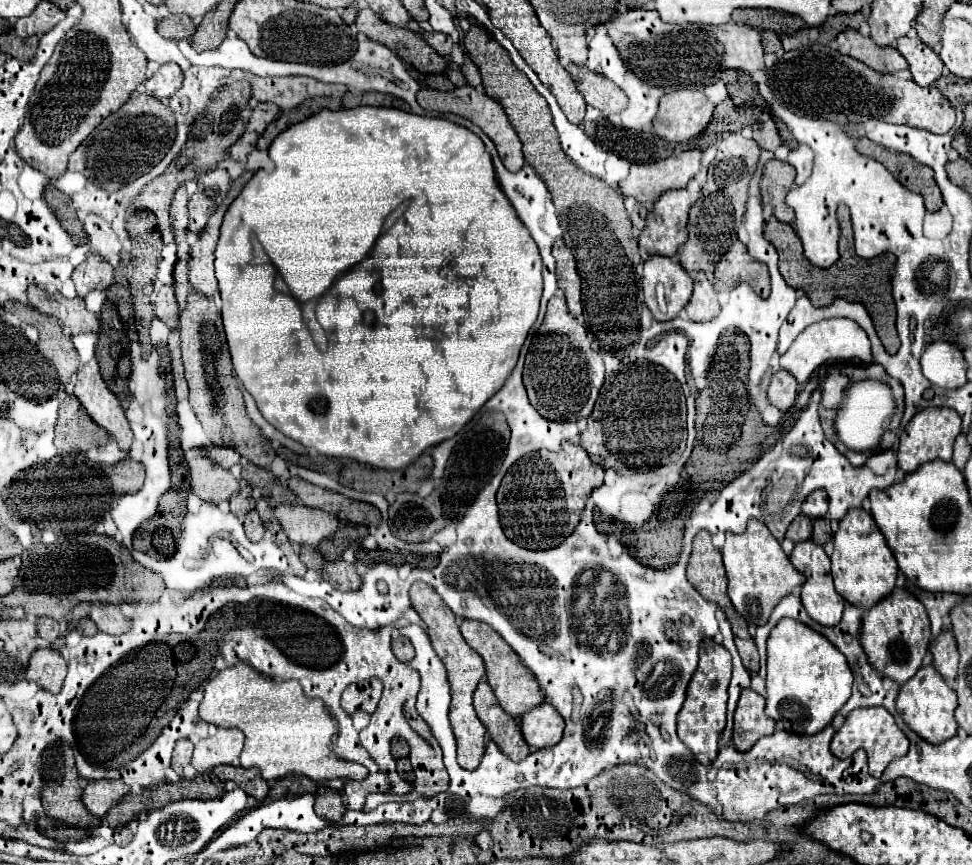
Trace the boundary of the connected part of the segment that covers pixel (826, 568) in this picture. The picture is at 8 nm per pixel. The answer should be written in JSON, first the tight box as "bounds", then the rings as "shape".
{"bounds":[791,539,845,627],"shape":[[[809,539],[809,543],[797,543],[793,547],[793,553],[791,553],[791,563],[795,565],[797,571],[801,571],[805,575],[805,583],[801,587],[801,601],[803,601],[803,607],[807,609],[807,613],[817,623],[827,625],[827,627],[833,627],[835,623],[839,623],[843,607],[845,607],[845,599],[833,587],[831,561],[829,561],[827,553],[823,551],[823,547],[817,545],[817,543],[813,543],[811,539]]]}

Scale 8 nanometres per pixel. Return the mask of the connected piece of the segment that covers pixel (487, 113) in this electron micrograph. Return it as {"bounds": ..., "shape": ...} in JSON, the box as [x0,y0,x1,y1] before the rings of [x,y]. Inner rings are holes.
{"bounds":[417,85,525,171],"shape":[[[463,85],[463,87],[455,87],[453,91],[439,91],[439,89],[429,89],[429,87],[425,87],[425,89],[419,91],[417,101],[419,101],[421,107],[427,109],[427,111],[455,113],[455,115],[461,115],[461,117],[473,121],[475,125],[479,125],[479,127],[483,129],[483,133],[487,133],[487,135],[491,137],[491,141],[495,143],[497,153],[499,153],[499,157],[503,159],[503,163],[505,163],[505,167],[507,167],[509,171],[517,171],[517,169],[523,165],[525,159],[523,159],[523,153],[521,153],[521,141],[519,141],[519,137],[517,137],[517,131],[513,129],[513,125],[509,123],[509,119],[507,119],[503,107],[501,107],[495,99],[487,97],[485,93],[477,91],[477,89],[471,87],[471,85]]]}

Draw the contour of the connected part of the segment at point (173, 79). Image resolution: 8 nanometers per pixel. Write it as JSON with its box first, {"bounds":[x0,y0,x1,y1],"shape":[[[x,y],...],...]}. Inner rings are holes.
{"bounds":[145,63,183,99],"shape":[[[175,63],[161,65],[159,71],[153,73],[153,75],[145,81],[147,95],[157,97],[157,99],[173,97],[181,85],[183,85],[183,71],[181,71],[181,67],[175,65]]]}

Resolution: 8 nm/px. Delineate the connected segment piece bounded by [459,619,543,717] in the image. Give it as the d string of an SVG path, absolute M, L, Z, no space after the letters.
M463 619L459 627L461 627L463 639L483 657L487 683L491 685L503 711L507 711L511 717L521 717L523 713L543 703L543 693L539 689L535 675L521 663L521 659L511 651L511 647L507 647L507 643L503 643L503 639L499 639L499 635L495 635L495 631L487 627L487 623L479 623L475 619Z

